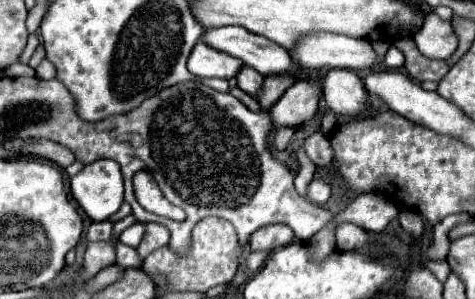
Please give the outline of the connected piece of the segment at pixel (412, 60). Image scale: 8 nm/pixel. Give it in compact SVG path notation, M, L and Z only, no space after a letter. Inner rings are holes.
M400 37L398 41L394 41L394 45L404 53L406 69L408 69L410 77L414 77L416 81L440 81L450 69L450 65L446 61L426 59L418 51L412 37Z

